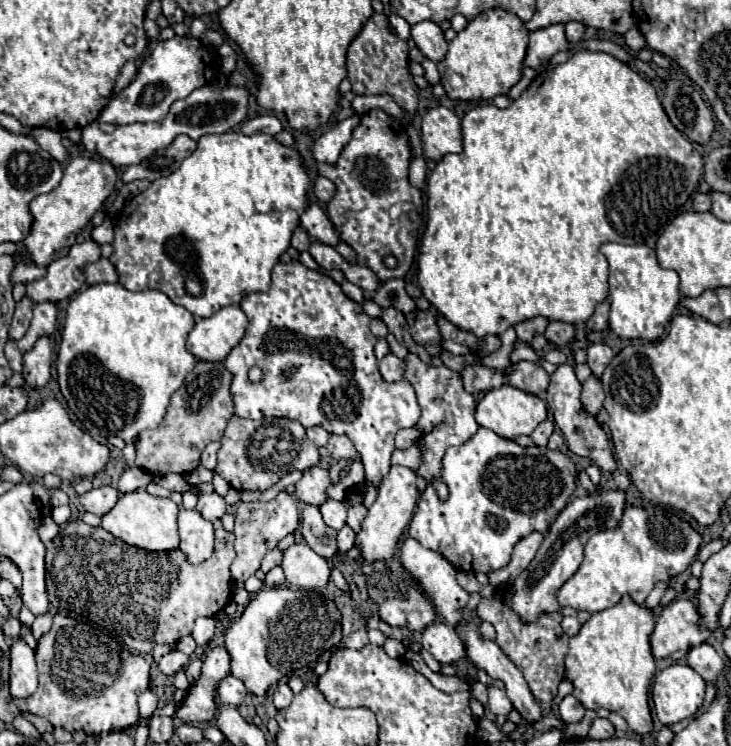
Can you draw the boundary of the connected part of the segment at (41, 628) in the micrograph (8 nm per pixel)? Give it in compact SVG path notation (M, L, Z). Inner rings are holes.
M46 613L46 615L42 615L42 617L36 617L36 619L34 619L34 625L32 625L32 635L34 635L34 639L40 641L40 637L42 637L44 633L48 633L50 625L52 625L52 615L50 615L50 613Z

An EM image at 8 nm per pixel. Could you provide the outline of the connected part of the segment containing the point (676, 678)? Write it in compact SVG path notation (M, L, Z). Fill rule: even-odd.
M674 663L654 677L652 701L660 723L674 725L694 717L704 703L704 679L688 665Z

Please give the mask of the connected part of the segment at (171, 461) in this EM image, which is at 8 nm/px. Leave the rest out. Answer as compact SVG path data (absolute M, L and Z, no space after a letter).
M198 361L184 385L172 395L164 421L152 429L142 431L136 439L136 465L152 475L190 473L198 467L200 453L212 441L218 441L226 429L228 419L234 415L230 397L230 373L224 363Z

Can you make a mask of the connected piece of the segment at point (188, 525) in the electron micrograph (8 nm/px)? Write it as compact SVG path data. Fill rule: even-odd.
M180 509L180 551L188 557L188 563L198 565L212 557L214 549L214 527L196 509Z

